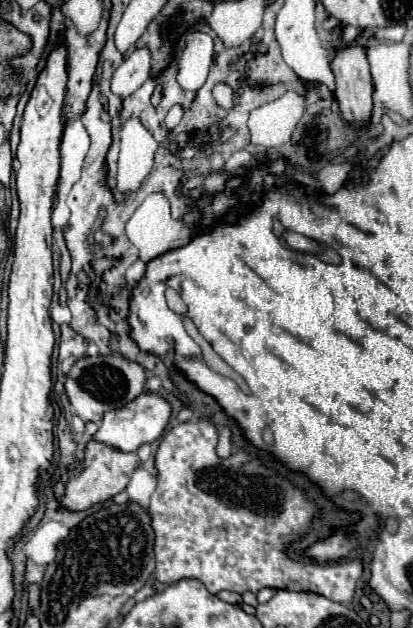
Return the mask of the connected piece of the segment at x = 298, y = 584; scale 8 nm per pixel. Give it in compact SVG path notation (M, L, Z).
M210 420L182 422L172 426L156 450L156 470L158 486L150 498L148 514L152 518L152 530L156 534L154 554L156 570L154 576L162 584L174 584L182 578L196 578L204 586L218 594L220 590L232 592L258 592L264 586L296 592L316 592L334 602L348 604L354 596L356 582L362 576L362 562L328 562L328 564L302 564L290 560L284 554L284 546L290 538L298 538L308 530L308 524L316 512L314 504L296 490L286 478L274 474L274 470L264 468L256 458L246 452L236 452L228 460L216 456L218 432Z

